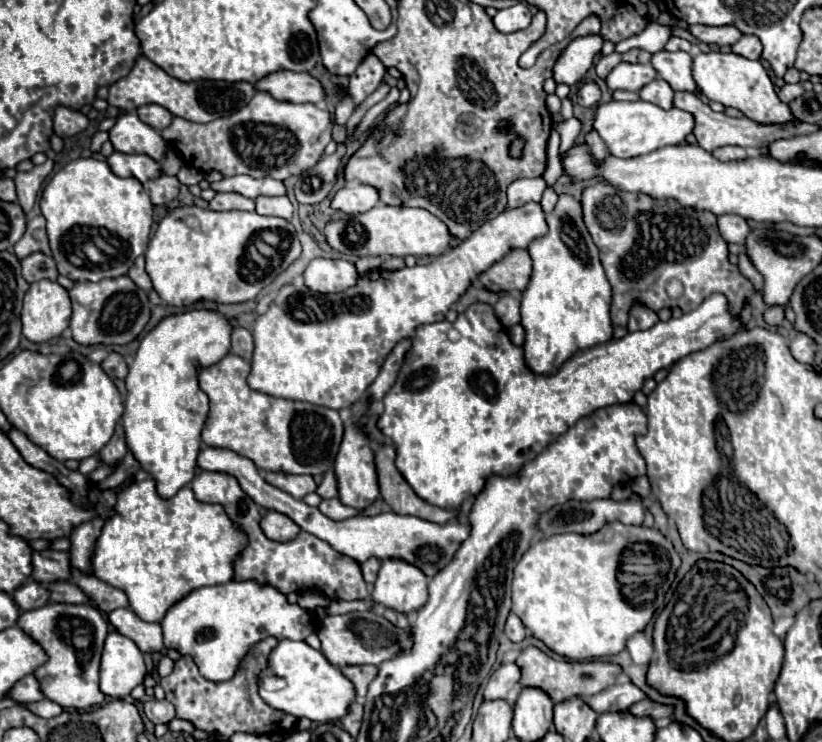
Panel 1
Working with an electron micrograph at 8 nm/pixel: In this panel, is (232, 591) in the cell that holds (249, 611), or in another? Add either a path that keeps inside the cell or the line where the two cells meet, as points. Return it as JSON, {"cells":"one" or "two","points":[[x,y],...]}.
{"cells":"one","points":[[244,614]]}

